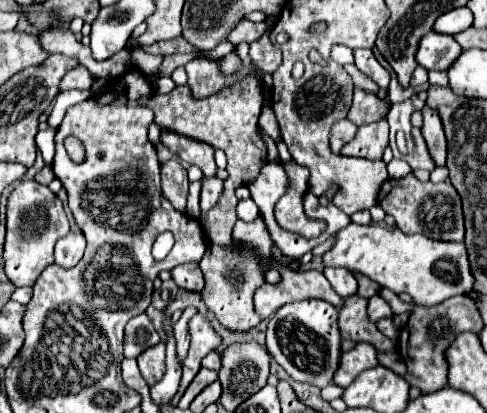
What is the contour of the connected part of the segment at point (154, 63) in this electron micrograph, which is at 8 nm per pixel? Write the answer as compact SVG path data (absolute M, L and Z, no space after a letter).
M141 48L133 50L131 58L133 58L133 64L137 68L141 68L143 72L157 72L161 66L161 60L163 60L163 56L149 56L147 52L141 52Z

